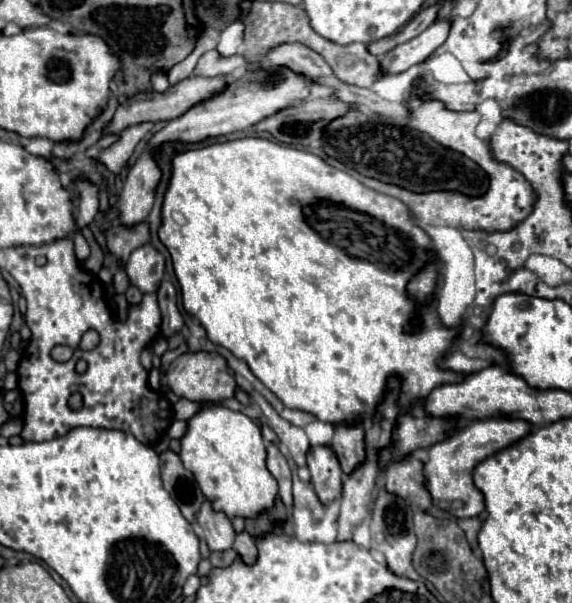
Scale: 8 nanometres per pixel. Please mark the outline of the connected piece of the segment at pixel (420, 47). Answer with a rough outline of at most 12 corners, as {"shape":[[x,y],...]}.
{"shape":[[437,19],[421,35],[397,45],[387,73],[425,61],[449,35],[451,21]]}

